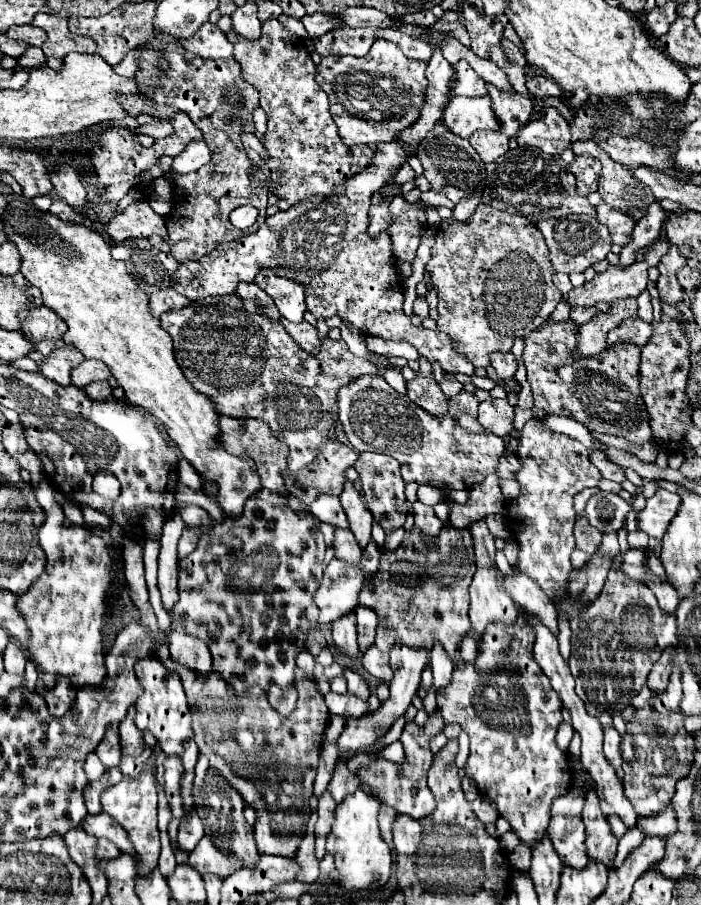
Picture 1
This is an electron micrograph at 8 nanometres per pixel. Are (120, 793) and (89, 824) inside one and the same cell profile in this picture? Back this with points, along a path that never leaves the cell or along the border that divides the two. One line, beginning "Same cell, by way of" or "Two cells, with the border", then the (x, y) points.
Two cells, with the border (103, 811), (108, 812), (116, 820), (116, 823), (121, 824), (121, 826), (125, 828), (126, 833), (129, 835), (130, 843), (133, 843), (135, 854)

